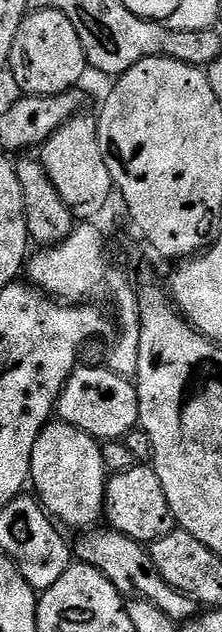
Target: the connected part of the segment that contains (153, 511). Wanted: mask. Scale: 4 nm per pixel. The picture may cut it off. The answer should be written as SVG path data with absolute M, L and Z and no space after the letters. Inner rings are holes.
M137 464L131 470L109 477L108 487L104 489L104 518L111 529L122 532L134 540L151 544L166 536L174 528L172 509L166 500L166 492L162 492L162 480L158 480L155 470L148 464Z

